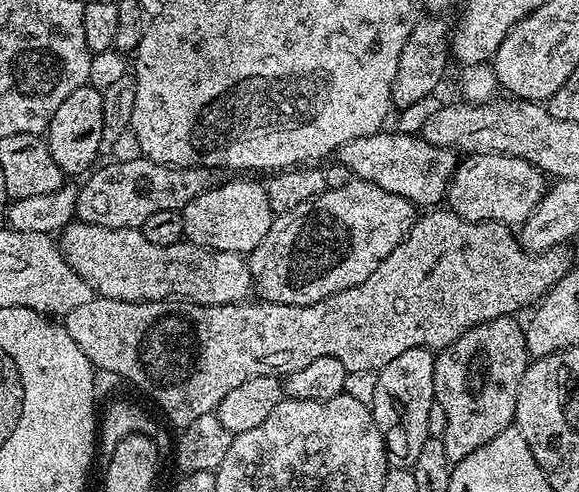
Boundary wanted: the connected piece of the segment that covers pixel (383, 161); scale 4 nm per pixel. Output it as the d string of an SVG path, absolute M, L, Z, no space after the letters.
M378 131L343 143L335 154L336 164L350 169L356 180L375 183L383 187L383 191L403 195L403 199L412 201L414 206L440 206L449 192L449 180L457 170L458 154L411 133L385 132Z

